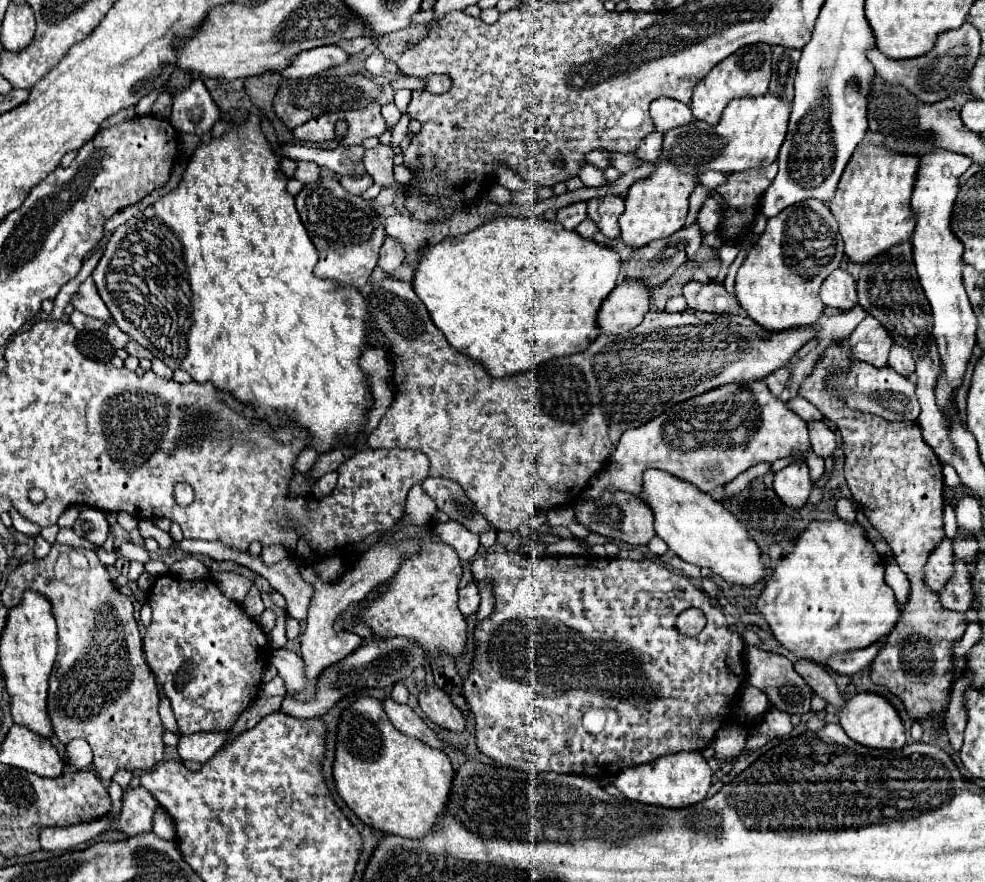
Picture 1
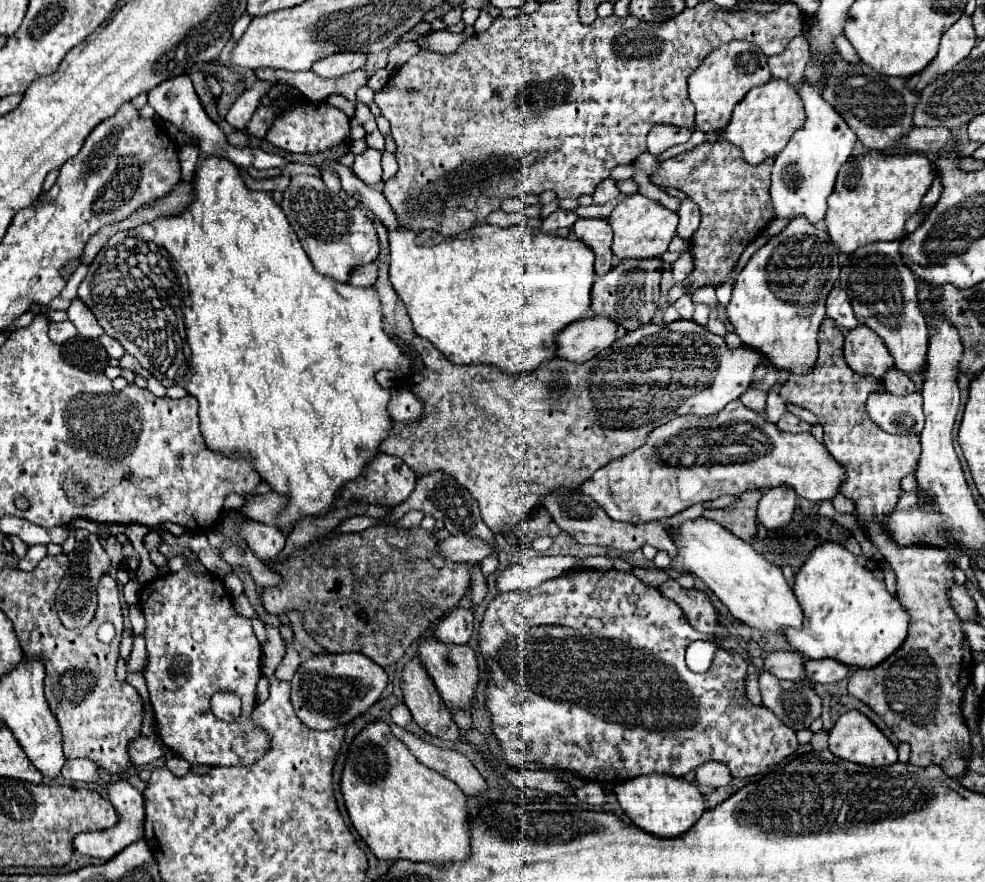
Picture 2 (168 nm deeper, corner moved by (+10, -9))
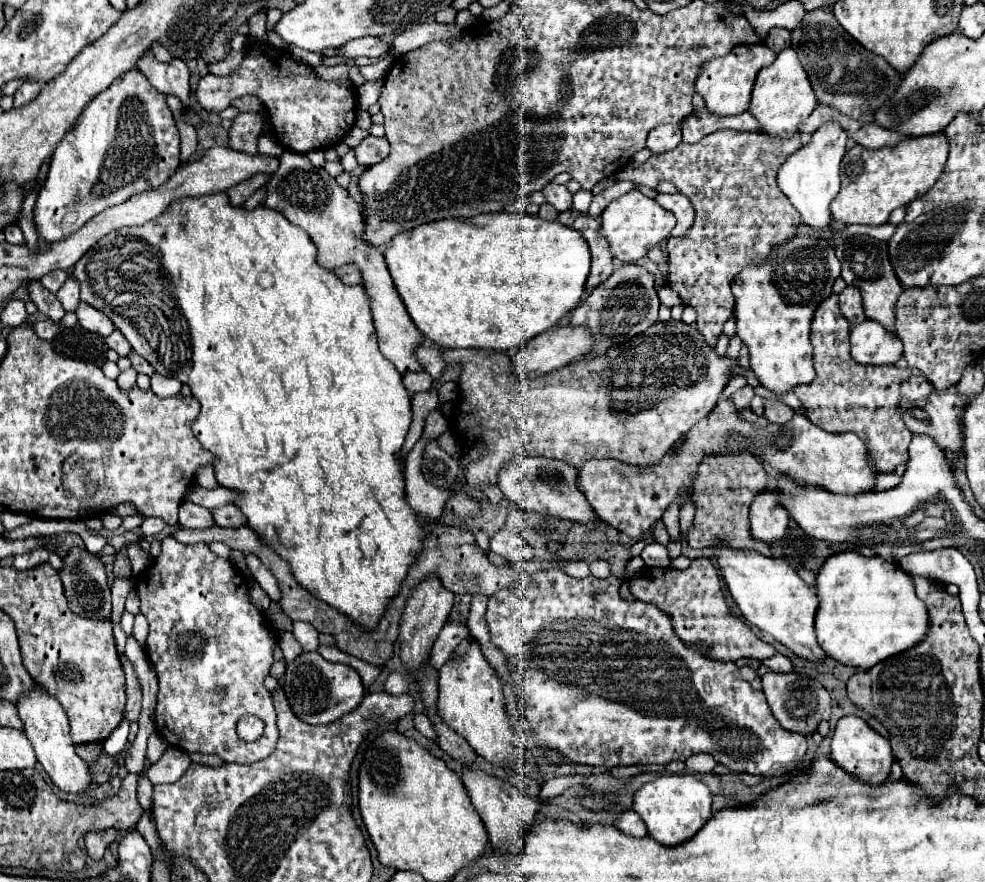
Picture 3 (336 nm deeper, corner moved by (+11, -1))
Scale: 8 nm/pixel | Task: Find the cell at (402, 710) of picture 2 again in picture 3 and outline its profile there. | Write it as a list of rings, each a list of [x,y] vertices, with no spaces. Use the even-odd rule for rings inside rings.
[[[417,714],[417,716],[415,716],[415,728],[417,728],[423,736],[431,738],[433,742],[437,742],[437,732],[433,730],[433,722],[431,722],[425,714]]]

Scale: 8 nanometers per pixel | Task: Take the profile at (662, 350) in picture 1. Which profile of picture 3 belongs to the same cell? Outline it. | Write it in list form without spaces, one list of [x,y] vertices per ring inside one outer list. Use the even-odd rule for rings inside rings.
[[[657,322],[647,334],[643,334],[641,338],[631,338],[629,342],[625,342],[623,346],[617,346],[617,348],[609,348],[609,352],[601,358],[595,358],[595,360],[581,360],[581,362],[575,362],[575,364],[567,364],[559,370],[553,370],[545,376],[539,376],[539,378],[533,378],[533,380],[521,380],[517,376],[513,376],[511,372],[511,358],[503,352],[485,352],[485,350],[445,350],[445,360],[447,364],[461,364],[463,366],[463,374],[461,378],[457,380],[457,386],[459,386],[459,392],[461,392],[461,402],[463,402],[463,414],[457,414],[457,430],[459,432],[459,438],[483,438],[487,448],[489,448],[489,454],[485,458],[481,458],[479,462],[471,462],[467,466],[467,482],[479,490],[479,484],[483,482],[491,482],[491,484],[497,484],[497,466],[501,466],[501,462],[507,462],[509,458],[513,458],[513,450],[525,450],[529,454],[537,454],[537,456],[545,456],[545,458],[557,458],[557,460],[563,460],[571,466],[581,466],[585,460],[593,460],[593,458],[613,458],[613,460],[621,460],[625,464],[631,464],[631,466],[637,466],[639,470],[643,470],[645,466],[655,466],[661,462],[661,458],[673,448],[673,444],[683,436],[687,434],[699,420],[703,420],[717,404],[717,398],[719,394],[723,392],[725,384],[729,382],[729,368],[737,364],[735,358],[727,358],[727,356],[717,356],[715,350],[709,350],[707,342],[701,338],[701,334],[695,334],[695,330],[691,330],[693,334],[687,334],[685,332],[685,326],[683,324],[677,324],[677,322]]]

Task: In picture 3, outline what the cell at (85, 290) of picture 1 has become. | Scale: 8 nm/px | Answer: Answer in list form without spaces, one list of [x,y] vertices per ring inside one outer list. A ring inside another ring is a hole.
[[[81,302],[75,312],[79,316],[79,324],[89,332],[95,332],[95,334],[105,338],[115,330],[113,322],[101,310],[97,310],[97,308],[93,308],[93,306],[85,304],[85,302]]]

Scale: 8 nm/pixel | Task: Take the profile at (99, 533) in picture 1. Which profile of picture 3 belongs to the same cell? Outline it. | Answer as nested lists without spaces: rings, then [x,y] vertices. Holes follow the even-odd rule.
[[[73,548],[69,550],[69,556],[63,562],[65,562],[65,570],[61,570],[59,574],[71,610],[83,618],[111,620],[111,590],[107,586],[105,566],[101,564],[101,560],[83,548]]]

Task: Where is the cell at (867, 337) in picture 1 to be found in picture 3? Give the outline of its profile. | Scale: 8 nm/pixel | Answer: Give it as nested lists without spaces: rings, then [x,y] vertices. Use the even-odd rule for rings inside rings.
[[[865,320],[851,330],[851,356],[861,364],[895,364],[903,356],[903,344],[879,322]]]

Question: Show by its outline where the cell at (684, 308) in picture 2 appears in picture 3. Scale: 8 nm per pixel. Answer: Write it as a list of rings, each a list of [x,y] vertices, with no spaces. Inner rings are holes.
[[[669,286],[659,288],[659,300],[661,300],[663,306],[677,306],[677,304],[681,304],[677,294],[673,294],[673,290],[669,290]]]

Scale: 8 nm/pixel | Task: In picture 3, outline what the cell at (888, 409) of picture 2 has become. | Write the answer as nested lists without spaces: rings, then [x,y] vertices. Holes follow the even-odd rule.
[[[931,394],[929,398],[923,398],[923,406],[915,406],[913,402],[901,402],[901,412],[903,412],[903,422],[913,434],[925,434],[935,438],[935,444],[945,452],[945,458],[953,470],[957,468],[957,462],[963,452],[963,424],[961,424],[961,414],[965,410],[967,402],[957,396],[957,394]]]

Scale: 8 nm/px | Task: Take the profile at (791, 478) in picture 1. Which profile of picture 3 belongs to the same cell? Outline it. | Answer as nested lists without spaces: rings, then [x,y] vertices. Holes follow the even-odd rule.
[[[761,492],[755,496],[749,512],[751,520],[751,536],[755,540],[775,544],[779,542],[789,524],[787,510],[777,502],[777,492]]]

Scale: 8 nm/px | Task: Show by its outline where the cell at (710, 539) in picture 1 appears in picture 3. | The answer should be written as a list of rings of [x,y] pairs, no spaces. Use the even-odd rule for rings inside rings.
[[[713,546],[713,550],[717,554],[721,576],[749,624],[769,632],[779,644],[787,646],[803,660],[817,664],[827,658],[815,636],[815,612],[819,608],[817,592],[801,580],[795,568],[779,558],[765,558],[757,552],[739,552],[727,546]]]

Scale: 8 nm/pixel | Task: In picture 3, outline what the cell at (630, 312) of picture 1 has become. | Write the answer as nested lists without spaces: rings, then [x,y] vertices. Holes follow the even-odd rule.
[[[563,326],[563,328],[555,328],[555,330],[547,330],[535,338],[531,338],[513,358],[513,370],[517,374],[517,378],[535,378],[535,376],[543,376],[547,372],[553,372],[569,362],[575,360],[583,360],[585,354],[591,350],[593,338],[589,338],[589,330],[581,330],[581,328],[571,328],[571,326]]]

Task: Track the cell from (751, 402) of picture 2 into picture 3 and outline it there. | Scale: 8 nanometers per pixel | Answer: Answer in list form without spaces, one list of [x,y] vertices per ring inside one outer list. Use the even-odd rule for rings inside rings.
[[[743,386],[741,390],[737,390],[733,396],[731,396],[731,404],[737,408],[737,410],[743,410],[749,406],[751,398],[753,398],[753,388],[751,386]]]

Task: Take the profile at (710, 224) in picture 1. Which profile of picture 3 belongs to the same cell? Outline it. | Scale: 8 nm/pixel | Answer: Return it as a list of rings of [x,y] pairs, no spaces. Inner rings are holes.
[[[659,194],[657,196],[657,202],[665,208],[665,210],[669,210],[669,212],[673,212],[675,214],[675,218],[677,218],[677,226],[673,228],[673,236],[681,236],[681,234],[685,234],[689,228],[691,228],[691,224],[693,224],[693,220],[695,220],[695,210],[693,210],[693,206],[691,206],[691,202],[689,202],[689,198],[685,198],[683,194]]]

